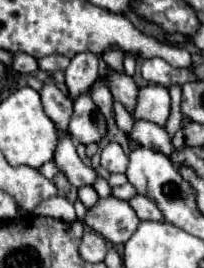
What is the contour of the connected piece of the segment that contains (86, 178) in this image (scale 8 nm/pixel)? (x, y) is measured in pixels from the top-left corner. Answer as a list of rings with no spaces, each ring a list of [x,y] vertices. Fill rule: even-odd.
[[[59,136],[59,144],[55,150],[55,164],[69,178],[73,186],[93,186],[97,180],[97,172],[83,164],[75,152],[75,142],[69,136]]]

